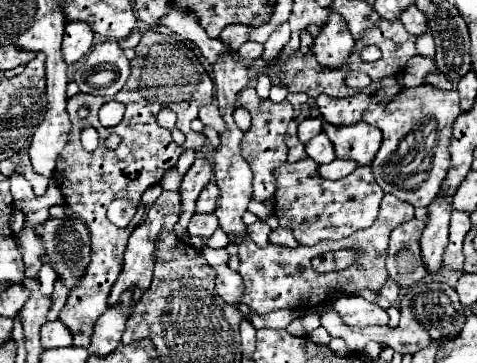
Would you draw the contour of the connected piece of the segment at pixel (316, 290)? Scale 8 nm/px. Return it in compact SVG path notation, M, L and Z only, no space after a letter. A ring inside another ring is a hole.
M385 193L381 201L381 211L375 223L367 229L355 231L353 235L341 239L341 241L321 241L317 245L299 247L285 247L285 245L267 245L267 247L257 247L249 237L245 243L239 243L239 259L241 267L239 273L245 283L245 295L243 303L251 307L257 315L267 315L277 309L305 309L305 307L319 307L327 301L333 301L343 295L359 295L363 289L369 289L373 293L379 293L379 289L385 285L387 275L385 275L385 255L387 255L387 245L389 245L389 235L391 231L405 223L411 221L413 215L413 205L403 203L391 193ZM347 245L367 245L367 259L359 259L353 267L347 267L345 271L335 271L329 275L317 275L311 267L311 259L316 255L331 251L331 249L343 249Z

